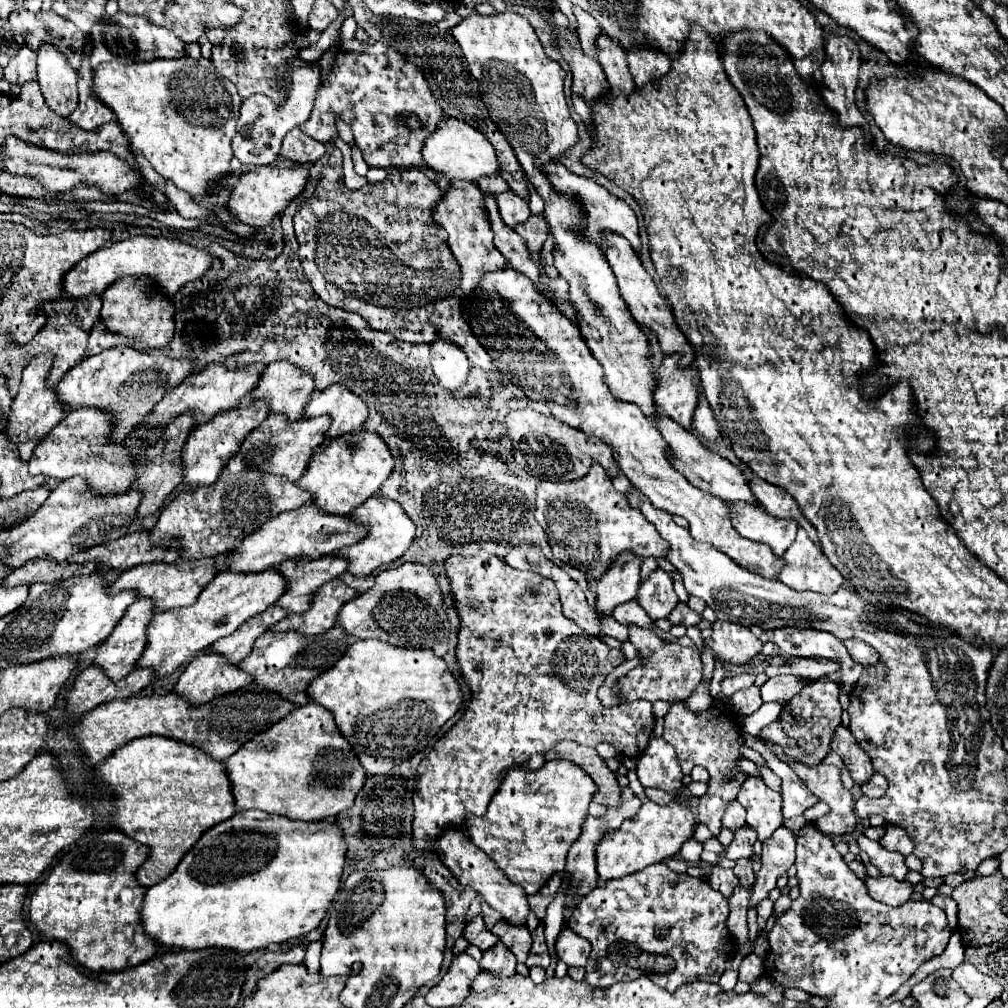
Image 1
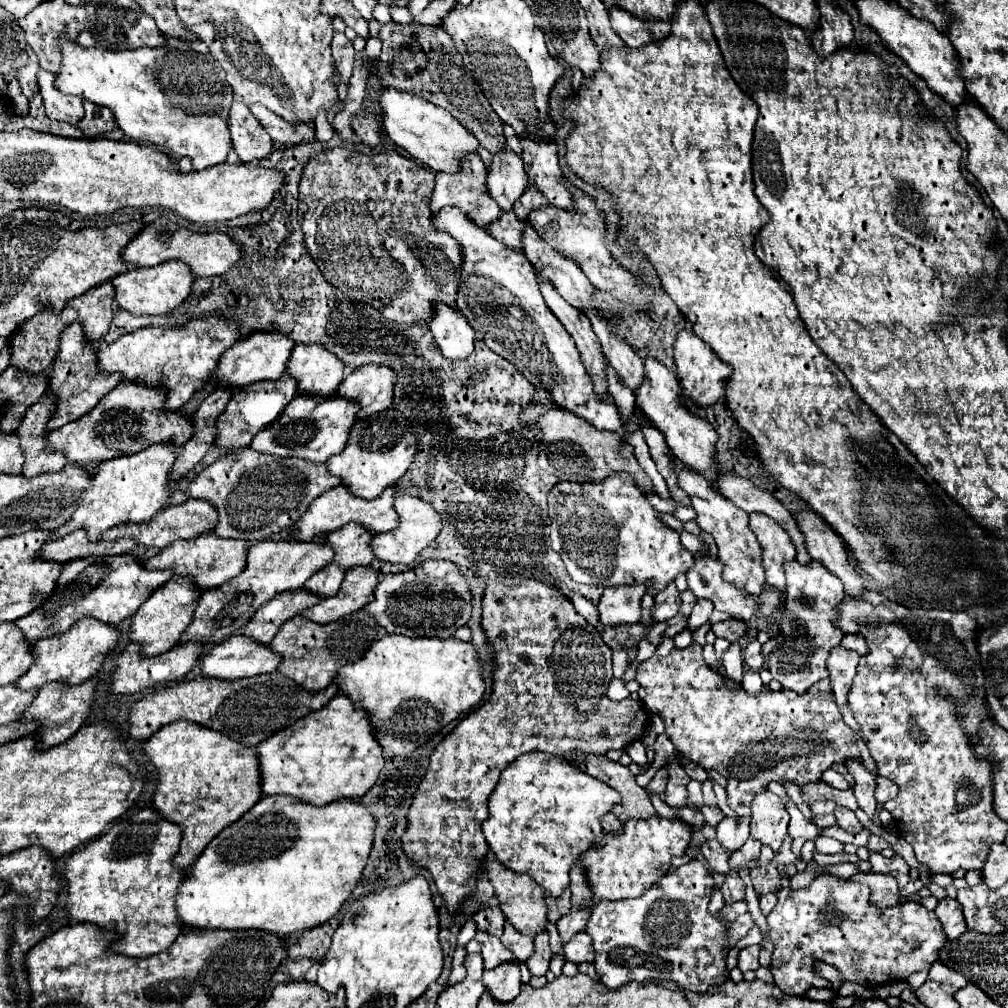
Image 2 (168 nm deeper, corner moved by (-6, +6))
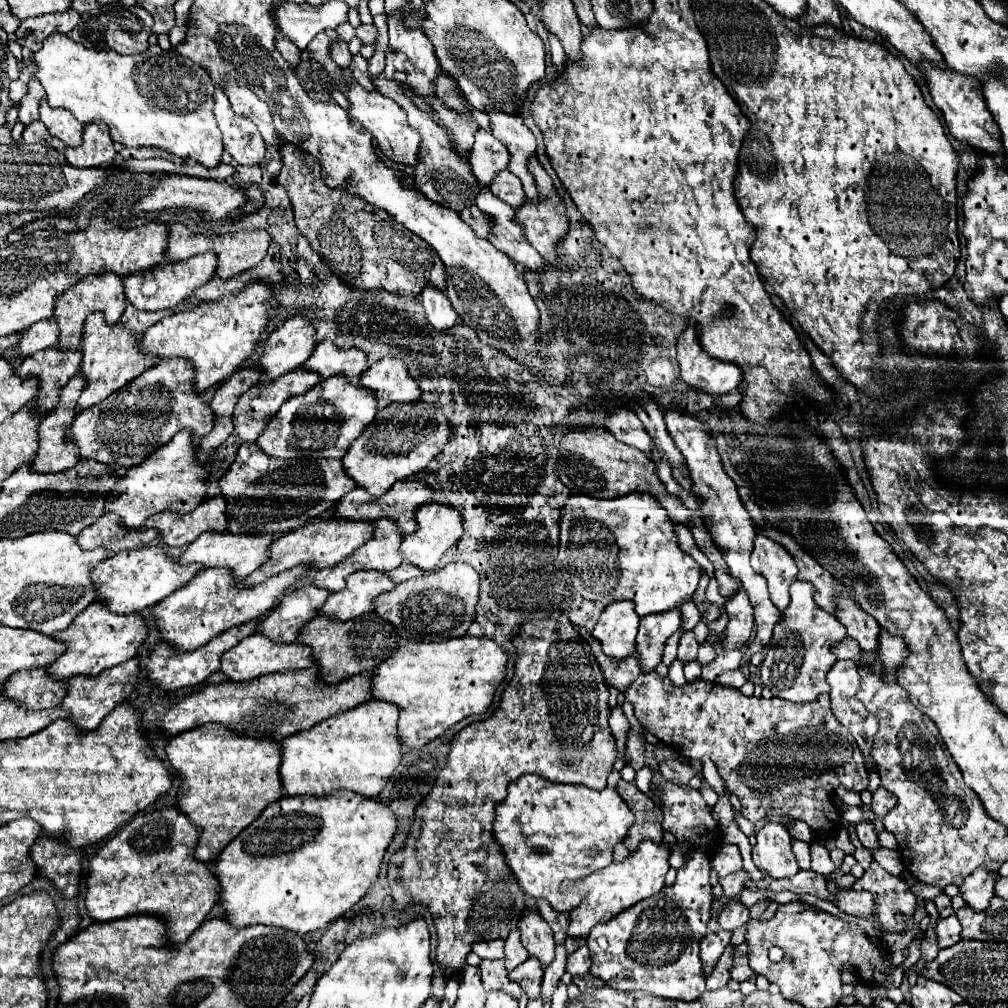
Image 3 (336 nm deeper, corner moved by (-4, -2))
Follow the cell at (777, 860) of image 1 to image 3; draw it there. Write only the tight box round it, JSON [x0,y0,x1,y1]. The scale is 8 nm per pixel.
[707,944,735,990]

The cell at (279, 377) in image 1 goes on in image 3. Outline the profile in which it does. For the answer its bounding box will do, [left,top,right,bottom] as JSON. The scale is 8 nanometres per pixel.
[305,340,369,382]

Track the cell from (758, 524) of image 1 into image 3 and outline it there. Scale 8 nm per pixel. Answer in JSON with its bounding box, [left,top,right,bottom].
[751,536,797,610]

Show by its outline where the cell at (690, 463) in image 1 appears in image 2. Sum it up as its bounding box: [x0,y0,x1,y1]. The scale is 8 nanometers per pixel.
[717,470,811,564]

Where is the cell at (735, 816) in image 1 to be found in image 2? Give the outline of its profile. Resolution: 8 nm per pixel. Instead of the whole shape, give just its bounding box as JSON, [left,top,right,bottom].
[717,816,749,850]

